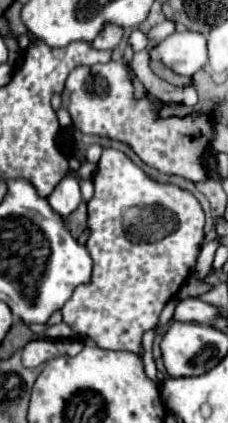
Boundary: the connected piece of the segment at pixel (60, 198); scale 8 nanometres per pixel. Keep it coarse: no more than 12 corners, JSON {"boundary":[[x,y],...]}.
{"boundary":[[65,176],[49,206],[63,220],[81,204],[79,180]]}

